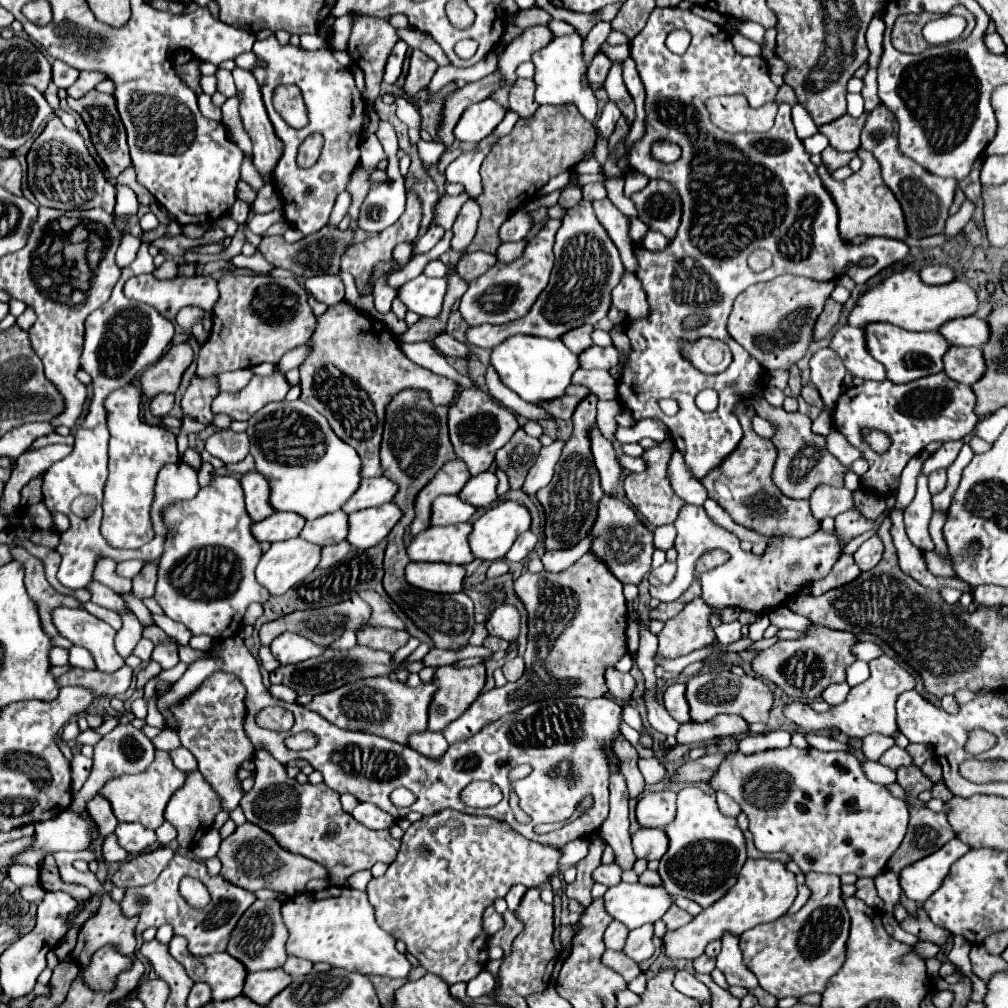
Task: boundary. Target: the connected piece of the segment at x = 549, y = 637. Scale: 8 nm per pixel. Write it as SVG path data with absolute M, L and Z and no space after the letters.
M587 552L559 574L523 572L515 580L513 590L527 610L529 632L527 650L523 654L525 674L517 682L483 692L459 720L443 730L449 744L467 740L485 724L517 712L525 704L565 696L605 696L607 684L603 670L615 666L627 652L627 602L623 596L623 584L613 576L613 572L609 572L609 568L605 568L603 560L597 560L593 552Z

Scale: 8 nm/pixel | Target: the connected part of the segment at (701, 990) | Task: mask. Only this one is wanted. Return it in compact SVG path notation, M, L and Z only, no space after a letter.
M685 970L677 972L673 984L675 984L675 988L677 988L679 992L683 992L685 996L691 996L691 998L695 998L695 1000L699 1000L701 1004L711 1002L711 990L709 990L703 982L699 982L693 974L689 974L689 972L685 972Z

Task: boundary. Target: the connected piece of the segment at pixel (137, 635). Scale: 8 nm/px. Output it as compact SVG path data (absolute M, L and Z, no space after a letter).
M121 614L121 618L123 628L115 636L115 648L117 652L121 652L123 658L127 658L131 654L131 648L135 648L135 644L141 640L141 624L133 614Z

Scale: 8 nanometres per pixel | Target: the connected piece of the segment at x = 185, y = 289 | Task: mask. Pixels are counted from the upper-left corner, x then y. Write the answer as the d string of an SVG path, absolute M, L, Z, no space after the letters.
M139 274L139 276L133 276L125 282L123 286L123 292L127 298L131 300L137 300L137 302L145 302L145 304L151 304L155 306L165 318L169 320L175 320L177 312L183 308L183 306L199 306L203 310L213 310L217 298L219 298L219 292L217 292L217 282L211 278L211 276L195 276L195 278L175 278L175 280L157 280L153 274Z

